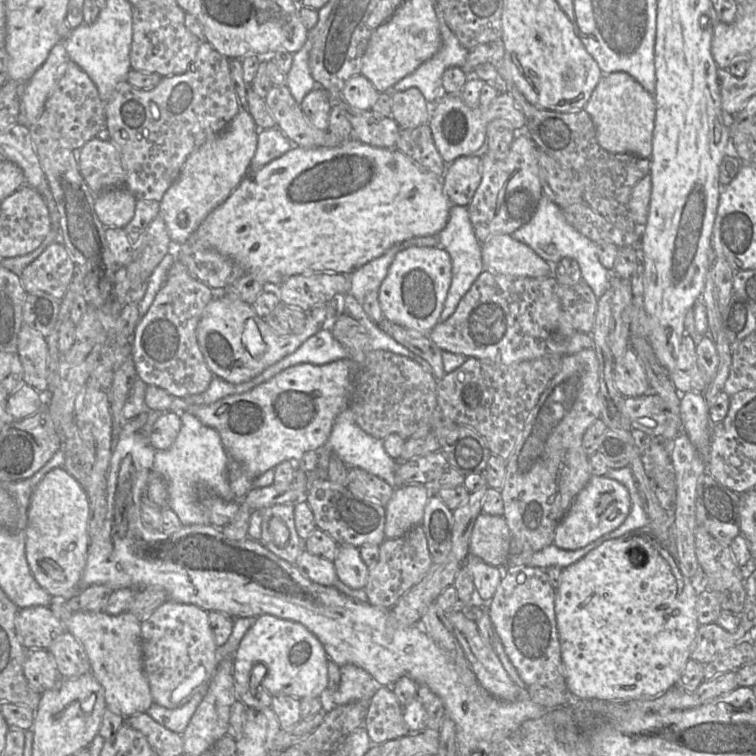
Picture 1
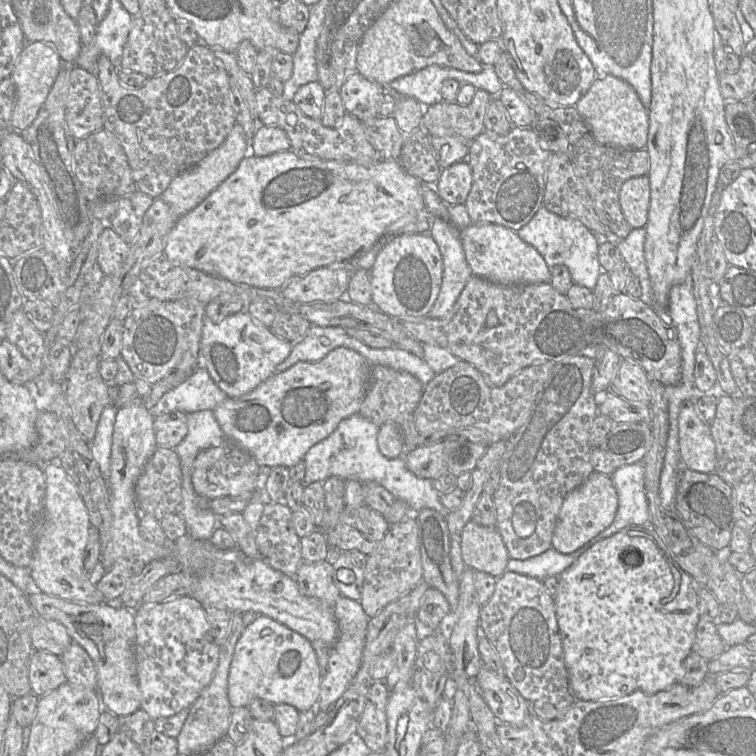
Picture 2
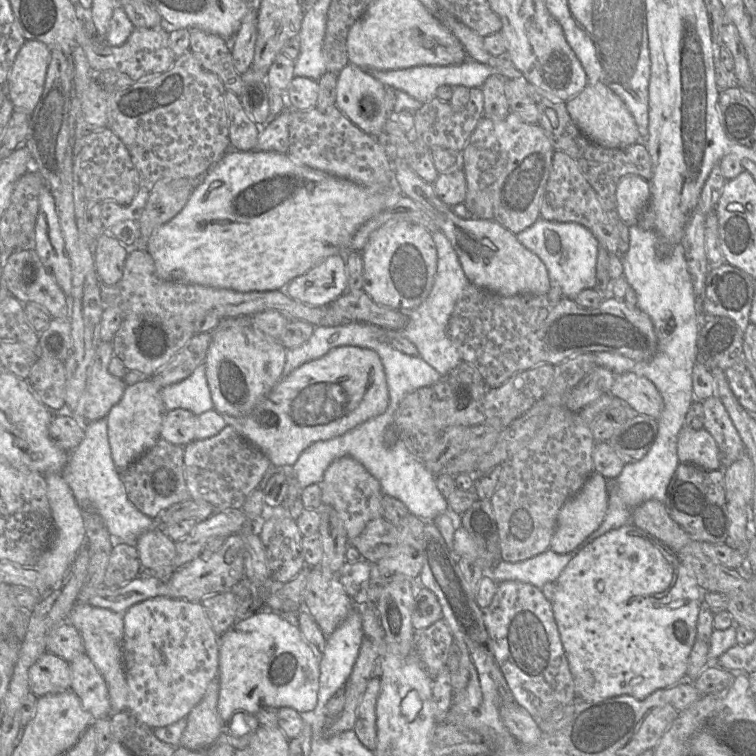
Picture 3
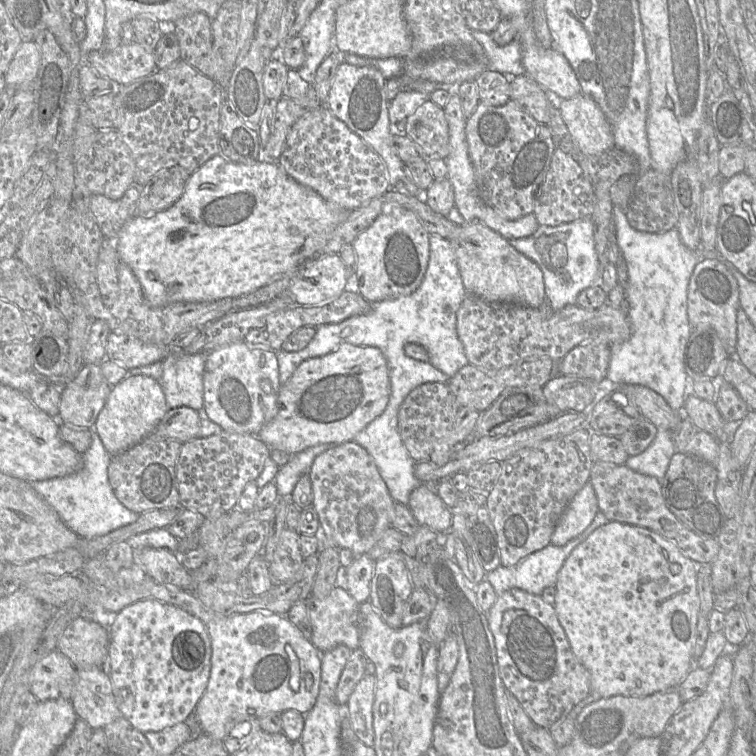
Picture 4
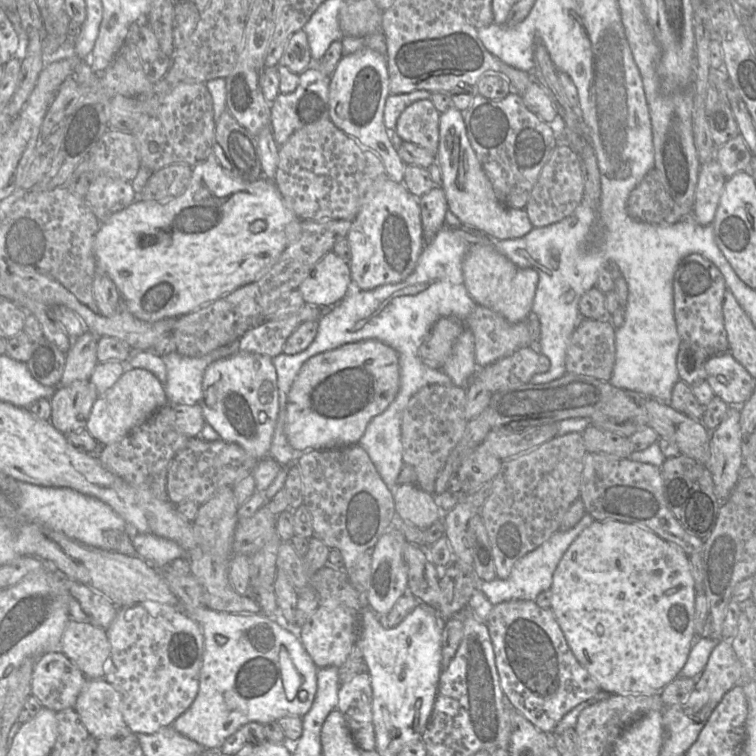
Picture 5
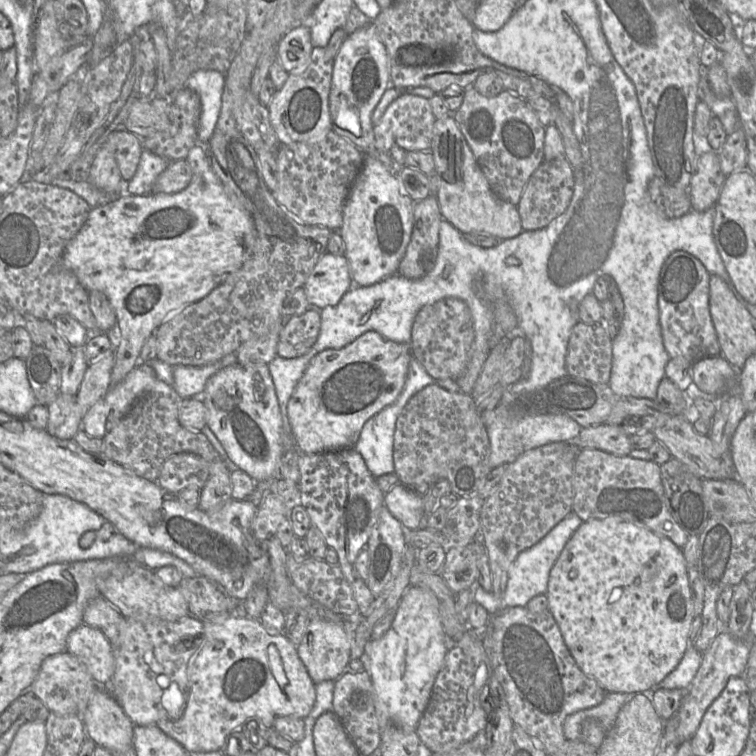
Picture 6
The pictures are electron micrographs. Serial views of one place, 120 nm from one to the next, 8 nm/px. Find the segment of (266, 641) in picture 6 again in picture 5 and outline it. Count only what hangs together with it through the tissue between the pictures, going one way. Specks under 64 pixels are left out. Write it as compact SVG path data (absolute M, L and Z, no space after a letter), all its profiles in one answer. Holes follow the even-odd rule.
M179 603L177 608L199 625L204 637L204 652L197 695L190 707L173 722L176 731L203 748L219 750L226 738L249 722L264 725L286 716L303 717L310 710L317 692L318 668L299 637L263 614L237 615L207 607L182 608ZM302 689L308 693L305 701L298 698Z

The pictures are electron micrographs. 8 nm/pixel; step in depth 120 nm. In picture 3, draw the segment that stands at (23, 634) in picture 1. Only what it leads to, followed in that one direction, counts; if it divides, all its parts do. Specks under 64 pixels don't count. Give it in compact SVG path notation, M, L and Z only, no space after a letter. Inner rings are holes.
M63 622L48 634L46 651L70 663L85 653L85 648L79 631L70 623Z

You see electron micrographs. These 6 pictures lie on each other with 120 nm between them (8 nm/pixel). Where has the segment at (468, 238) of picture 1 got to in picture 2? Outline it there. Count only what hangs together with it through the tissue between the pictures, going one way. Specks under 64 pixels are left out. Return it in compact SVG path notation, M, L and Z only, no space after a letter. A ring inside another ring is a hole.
M465 204L449 206L449 213L449 221L434 218L431 229L431 236L437 243L443 258L443 276L437 299L427 314L427 316L430 318L444 318L452 310L455 302L457 301L467 282L473 275L472 270L466 260L465 252L460 238L461 230L468 227L473 222Z

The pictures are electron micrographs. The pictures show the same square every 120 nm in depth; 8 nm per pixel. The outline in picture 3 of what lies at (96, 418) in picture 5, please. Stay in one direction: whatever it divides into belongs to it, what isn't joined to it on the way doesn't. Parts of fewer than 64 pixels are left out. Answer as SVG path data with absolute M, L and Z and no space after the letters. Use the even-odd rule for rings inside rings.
M152 378L128 385L122 398L106 415L112 458L119 474L151 449L160 438L165 414L161 389L152 381Z

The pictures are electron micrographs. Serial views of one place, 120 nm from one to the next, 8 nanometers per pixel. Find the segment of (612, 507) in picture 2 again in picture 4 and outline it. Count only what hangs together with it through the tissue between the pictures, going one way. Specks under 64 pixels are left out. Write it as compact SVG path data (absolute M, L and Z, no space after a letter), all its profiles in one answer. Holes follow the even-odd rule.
M588 481L576 493L559 519L551 537L555 546L563 546L582 534L599 511L597 497Z

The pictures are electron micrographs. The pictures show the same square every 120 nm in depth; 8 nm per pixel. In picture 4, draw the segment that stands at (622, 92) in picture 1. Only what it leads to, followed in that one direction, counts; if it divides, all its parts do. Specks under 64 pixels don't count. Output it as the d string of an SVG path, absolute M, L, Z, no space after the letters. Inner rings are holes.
M589 96L558 100L561 116L579 149L589 155L614 148L611 126L597 103Z

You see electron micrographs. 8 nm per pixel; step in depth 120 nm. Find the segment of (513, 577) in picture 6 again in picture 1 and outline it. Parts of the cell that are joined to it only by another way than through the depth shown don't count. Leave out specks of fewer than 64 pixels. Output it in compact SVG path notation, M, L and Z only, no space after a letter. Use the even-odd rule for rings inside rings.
M621 536L607 538L607 539L603 540L602 542L600 542L600 540L597 539L596 541L586 545L583 548L577 549L577 550L560 549L553 543L553 544L543 548L542 550L535 552L529 561L529 566L542 568L545 570L552 566L559 566L564 569L564 568L568 567L569 565L577 562L581 558L583 558L586 554L588 554L591 550L593 550L596 547L598 547L599 545L601 545L603 542L610 540L610 539L619 538L619 537L621 537Z

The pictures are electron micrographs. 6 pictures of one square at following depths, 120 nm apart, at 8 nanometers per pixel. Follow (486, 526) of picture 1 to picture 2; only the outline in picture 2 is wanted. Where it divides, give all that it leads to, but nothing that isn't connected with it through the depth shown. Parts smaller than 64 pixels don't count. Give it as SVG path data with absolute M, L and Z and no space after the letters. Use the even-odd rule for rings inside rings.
M469 521L462 530L460 545L466 567L474 571L486 572L496 578L507 571L507 563L510 557L496 526L485 527Z

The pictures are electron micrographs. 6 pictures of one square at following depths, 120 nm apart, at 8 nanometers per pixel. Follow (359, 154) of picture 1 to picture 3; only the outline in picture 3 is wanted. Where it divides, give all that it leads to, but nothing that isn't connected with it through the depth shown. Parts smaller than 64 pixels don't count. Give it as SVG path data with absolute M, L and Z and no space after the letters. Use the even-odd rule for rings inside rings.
M229 147L222 158L206 172L203 181L193 189L184 208L169 222L161 225L152 233L147 242L146 251L153 257L158 276L167 281L183 284L200 284L238 292L279 290L291 280L303 275L331 255L340 255L346 261L347 255L351 252L349 251L350 242L357 230L379 212L396 204L402 196L405 195L401 193L396 181L387 190L370 191L347 179L296 164L289 157L288 153L283 154L260 150L242 152Z

